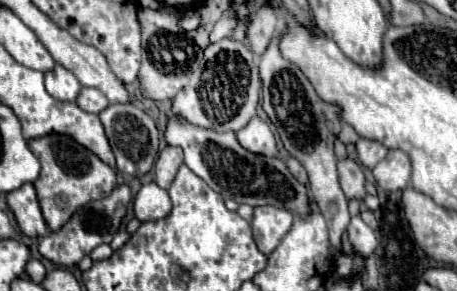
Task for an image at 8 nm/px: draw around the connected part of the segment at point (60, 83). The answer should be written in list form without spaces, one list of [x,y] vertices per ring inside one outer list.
[[[57,65],[53,71],[45,73],[45,87],[53,99],[67,101],[67,103],[75,103],[79,91],[81,91],[79,79],[61,65]]]

